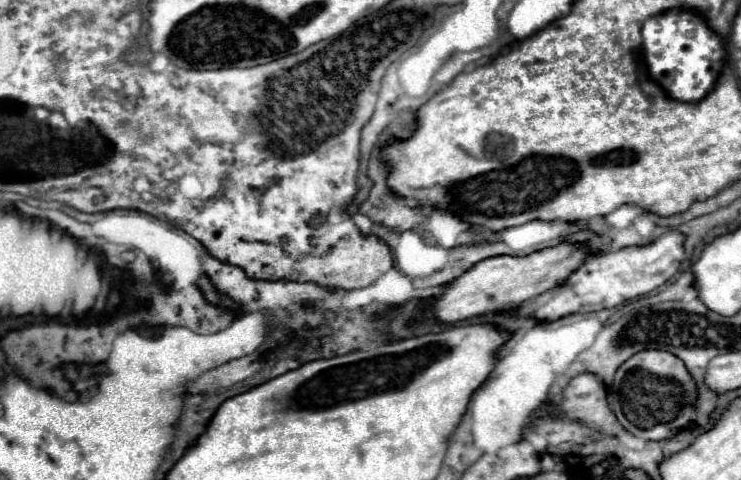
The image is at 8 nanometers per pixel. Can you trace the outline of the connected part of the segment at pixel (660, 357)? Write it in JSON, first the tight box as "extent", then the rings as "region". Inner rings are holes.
{"extent":[609,350,697,440],"region":[[[643,350],[631,356],[615,374],[609,392],[609,406],[619,424],[645,440],[669,440],[673,430],[693,424],[697,402],[697,382],[683,360],[665,350]]]}

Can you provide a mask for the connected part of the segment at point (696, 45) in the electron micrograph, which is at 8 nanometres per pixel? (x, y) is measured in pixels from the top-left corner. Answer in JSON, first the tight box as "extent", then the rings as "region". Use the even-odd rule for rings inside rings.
{"extent":[643,8,725,102],"region":[[[675,8],[643,24],[643,54],[651,80],[661,84],[671,98],[697,102],[713,88],[725,64],[725,42],[711,32],[695,12]]]}

